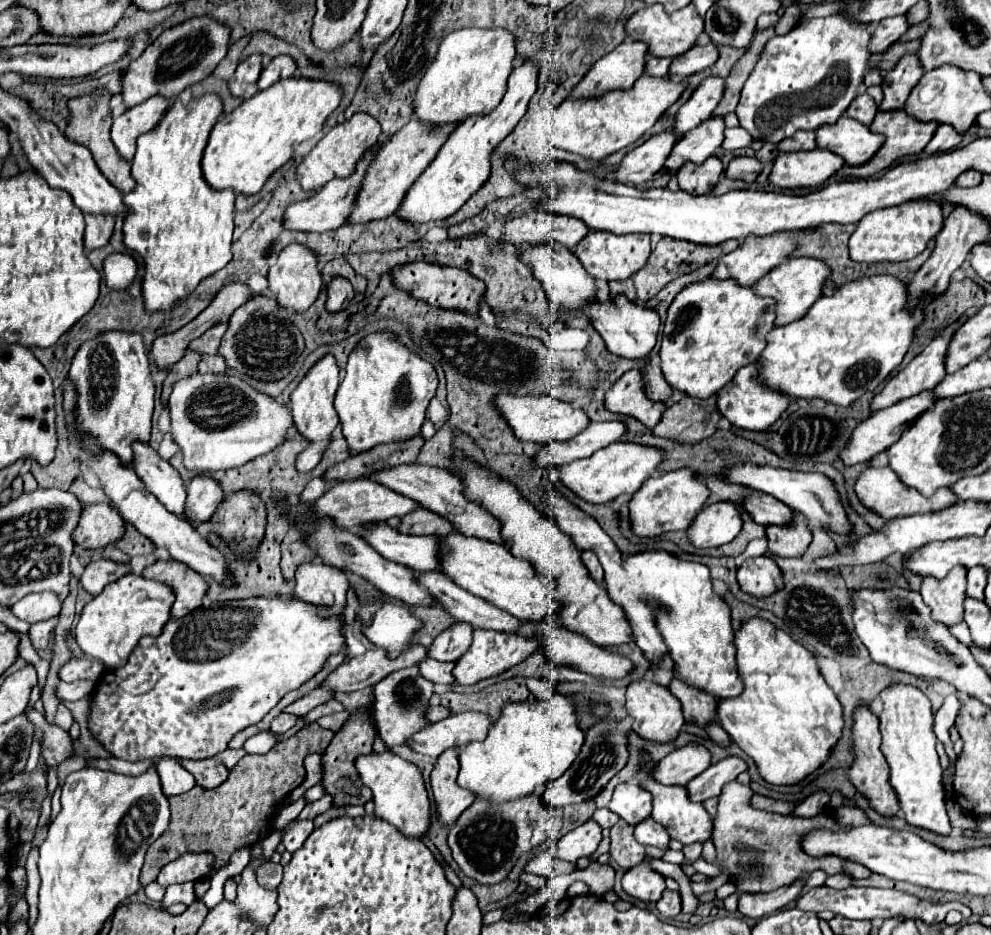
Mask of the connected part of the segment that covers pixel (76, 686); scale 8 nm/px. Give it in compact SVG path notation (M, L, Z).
M83 680L83 682L73 682L73 684L65 684L65 682L59 682L57 686L57 696L65 702L71 702L71 700L81 700L85 696L91 696L91 692L95 690L95 684L93 680Z

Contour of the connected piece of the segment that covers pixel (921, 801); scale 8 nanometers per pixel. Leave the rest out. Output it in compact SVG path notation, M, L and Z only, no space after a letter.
M891 684L881 692L883 712L881 734L883 734L883 754L891 766L891 786L895 788L901 804L903 818L913 824L927 828L937 834L951 834L951 824L945 810L945 794L941 786L941 766L935 752L935 732L933 732L933 706L931 700L917 688L909 684Z

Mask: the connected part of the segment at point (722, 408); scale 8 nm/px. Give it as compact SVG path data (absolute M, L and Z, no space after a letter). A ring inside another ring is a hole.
M757 362L737 370L735 378L717 394L717 408L733 426L747 428L747 430L767 430L787 410L789 396L773 394L773 390L765 390L765 386L761 386L757 378L753 378L753 374L757 372L755 368L757 368Z

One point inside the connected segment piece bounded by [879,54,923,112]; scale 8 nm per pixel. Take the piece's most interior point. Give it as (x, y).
(897, 84)

